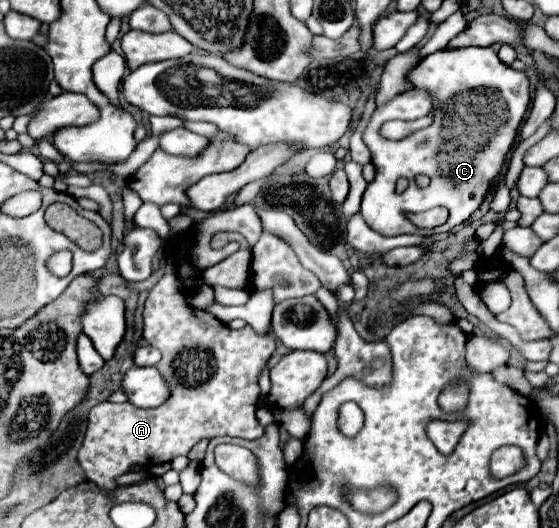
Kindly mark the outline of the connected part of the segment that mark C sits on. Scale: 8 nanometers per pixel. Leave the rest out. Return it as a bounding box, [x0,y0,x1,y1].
[360,46,530,236]

